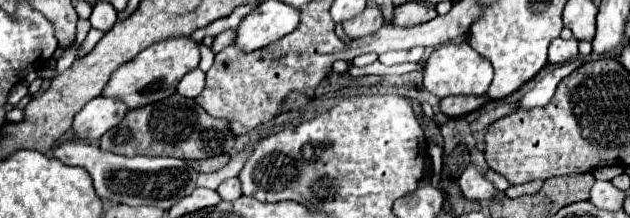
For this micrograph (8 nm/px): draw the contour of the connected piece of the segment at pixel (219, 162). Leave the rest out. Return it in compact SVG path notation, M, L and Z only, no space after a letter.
M218 155L218 157L210 157L210 159L202 159L202 161L188 161L188 165L190 165L192 169L196 169L196 171L212 173L212 171L222 169L228 161L230 161L228 155Z

